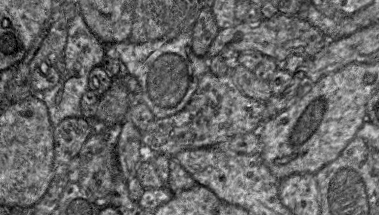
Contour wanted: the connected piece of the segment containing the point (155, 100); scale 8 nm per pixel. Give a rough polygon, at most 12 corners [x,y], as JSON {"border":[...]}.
{"border":[[191,35],[105,45],[156,119],[182,111],[209,71]]}

